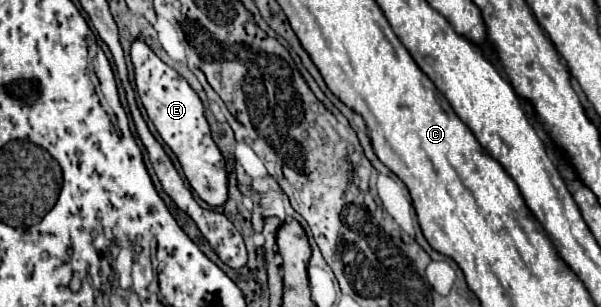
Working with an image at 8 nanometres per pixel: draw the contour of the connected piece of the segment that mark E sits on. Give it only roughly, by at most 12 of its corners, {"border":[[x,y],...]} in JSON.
{"border":[[143,41],[131,61],[141,103],[193,191],[227,199],[223,155],[189,83]]}

